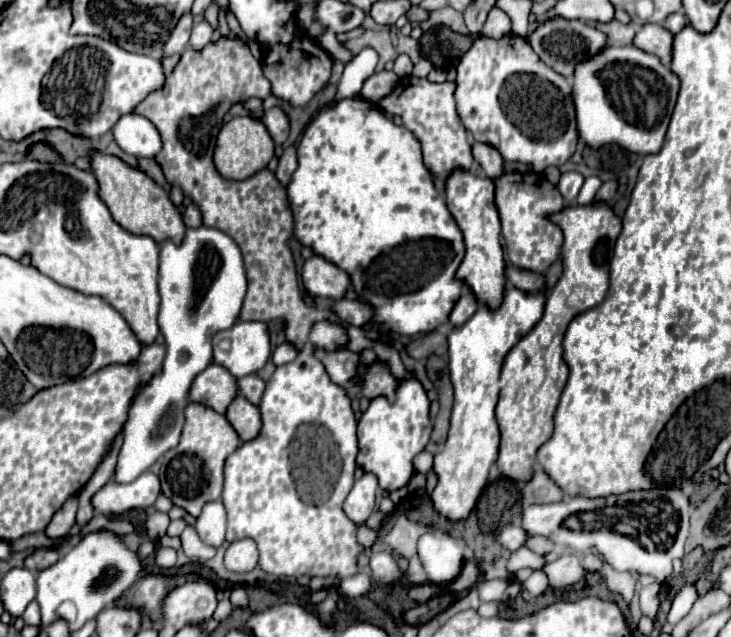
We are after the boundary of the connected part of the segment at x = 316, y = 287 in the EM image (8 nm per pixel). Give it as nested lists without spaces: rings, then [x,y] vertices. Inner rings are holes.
[[[323,256],[309,258],[301,270],[301,278],[309,294],[331,300],[341,300],[351,286],[349,274]]]

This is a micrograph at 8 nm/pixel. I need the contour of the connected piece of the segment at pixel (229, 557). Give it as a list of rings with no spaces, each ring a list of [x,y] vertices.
[[[237,540],[225,552],[225,566],[231,572],[251,572],[259,564],[257,544],[253,540]]]

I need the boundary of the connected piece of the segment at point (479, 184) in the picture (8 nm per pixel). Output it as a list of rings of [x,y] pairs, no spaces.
[[[453,170],[447,178],[447,206],[465,236],[465,258],[457,270],[457,278],[473,290],[479,302],[485,302],[489,308],[497,308],[505,294],[505,258],[501,246],[501,224],[499,212],[493,200],[493,180],[473,176],[467,170]]]

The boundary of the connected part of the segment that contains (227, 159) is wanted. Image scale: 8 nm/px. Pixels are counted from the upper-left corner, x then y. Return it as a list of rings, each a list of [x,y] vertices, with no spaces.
[[[235,116],[231,122],[227,122],[217,136],[215,146],[215,168],[217,172],[227,180],[245,180],[259,170],[263,170],[269,160],[273,158],[273,140],[263,126],[261,120],[249,118],[249,116]]]

